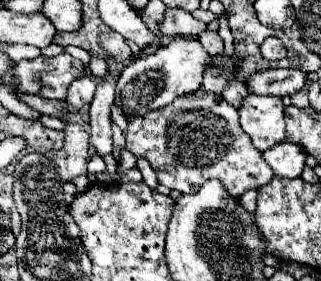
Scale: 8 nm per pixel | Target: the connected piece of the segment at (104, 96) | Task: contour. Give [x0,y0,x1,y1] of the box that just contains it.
[89,63,127,157]

